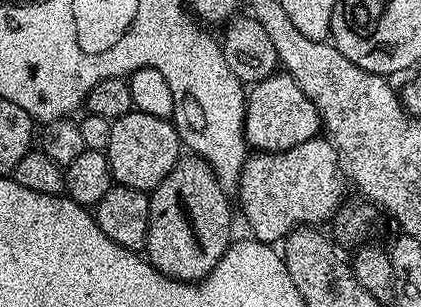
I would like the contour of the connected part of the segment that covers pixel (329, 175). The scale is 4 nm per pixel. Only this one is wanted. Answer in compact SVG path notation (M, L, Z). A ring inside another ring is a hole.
M314 138L307 142L299 142L299 146L291 146L291 150L282 152L254 151L248 157L241 171L241 180L236 191L241 192L241 212L249 223L252 239L263 244L276 245L284 241L290 232L302 226L321 226L337 212L341 199L345 196L347 176L343 171L343 161L332 140Z

